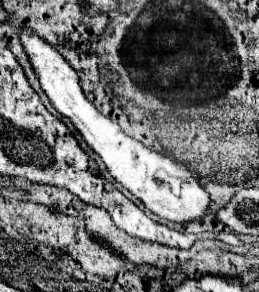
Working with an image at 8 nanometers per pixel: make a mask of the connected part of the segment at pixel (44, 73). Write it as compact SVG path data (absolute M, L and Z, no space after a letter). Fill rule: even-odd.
M21 30L21 44L25 52L29 54L29 60L39 76L41 88L45 90L47 98L55 106L55 110L61 116L67 116L77 132L83 136L87 146L99 154L99 158L105 162L109 174L127 188L135 198L139 198L145 208L149 208L159 218L171 220L171 222L189 222L195 218L201 218L209 206L209 194L199 186L199 182L193 178L193 174L179 162L171 160L169 156L163 156L141 142L129 138L113 120L103 116L83 94L79 86L77 72L65 62L65 58L49 46L45 40L39 40L33 32Z

